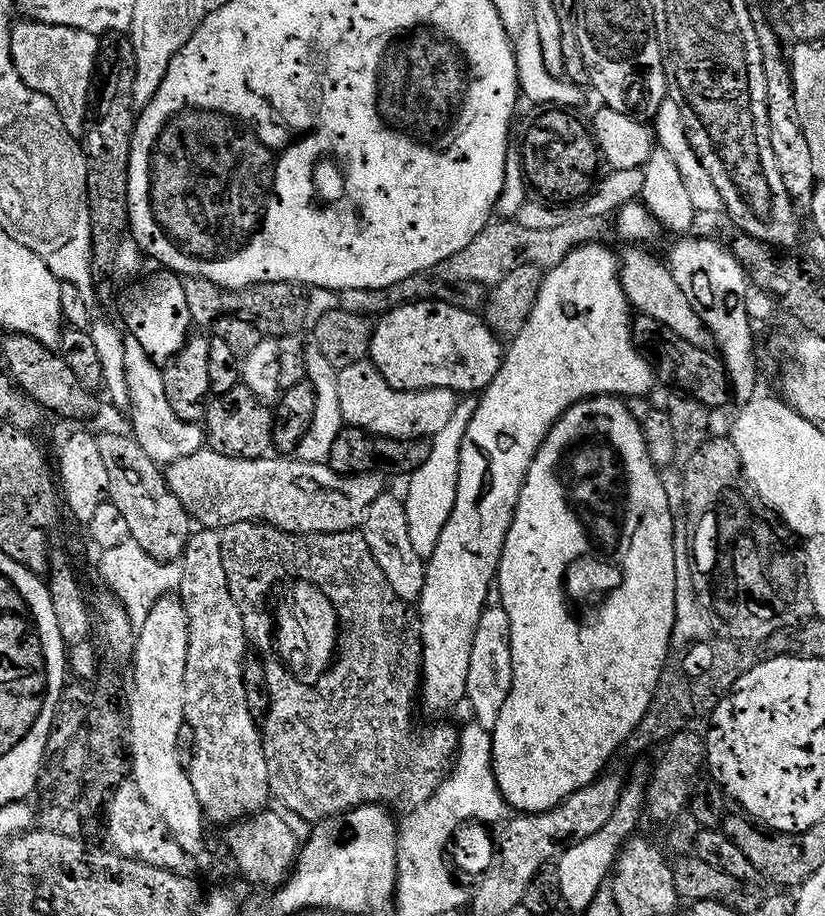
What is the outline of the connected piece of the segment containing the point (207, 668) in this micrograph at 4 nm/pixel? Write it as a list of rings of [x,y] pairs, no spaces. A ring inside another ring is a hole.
[[[196,530],[182,557],[184,580],[178,592],[189,616],[189,654],[186,662],[185,721],[191,730],[196,749],[188,774],[194,791],[201,800],[207,819],[214,825],[243,822],[247,818],[265,811],[268,800],[273,799],[270,786],[270,770],[264,753],[264,737],[261,725],[251,717],[247,705],[243,672],[245,661],[250,656],[250,645],[244,633],[243,616],[231,596],[227,584],[226,570],[222,562],[222,538],[216,530]]]

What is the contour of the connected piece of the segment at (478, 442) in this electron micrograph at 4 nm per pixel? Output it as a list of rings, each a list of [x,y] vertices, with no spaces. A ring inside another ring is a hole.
[[[586,243],[580,245],[579,248],[573,248],[571,252],[565,256],[564,260],[561,261],[560,264],[553,264],[551,267],[547,269],[546,275],[543,277],[543,284],[540,288],[539,294],[537,294],[537,302],[535,306],[533,306],[533,310],[531,314],[529,314],[528,321],[525,324],[525,328],[521,330],[519,334],[514,337],[511,341],[510,347],[507,349],[506,355],[504,357],[504,365],[500,368],[500,373],[498,374],[498,378],[494,378],[494,382],[490,387],[484,389],[482,395],[479,397],[480,405],[476,408],[476,413],[472,416],[472,421],[468,424],[468,429],[463,429],[464,441],[461,446],[461,472],[460,477],[458,478],[458,486],[457,486],[457,502],[454,504],[453,514],[456,516],[456,524],[460,524],[460,528],[470,528],[470,534],[472,536],[478,536],[478,546],[476,548],[480,548],[480,554],[484,556],[484,558],[478,558],[478,560],[484,560],[484,564],[480,564],[478,568],[480,570],[498,570],[500,567],[500,555],[504,553],[504,543],[506,542],[506,538],[508,537],[508,531],[510,530],[510,526],[512,525],[512,519],[514,518],[514,514],[516,513],[516,507],[518,506],[518,502],[520,501],[520,495],[522,494],[522,490],[524,489],[524,483],[526,482],[526,478],[528,477],[528,471],[530,470],[530,466],[534,462],[534,458],[538,454],[538,450],[542,446],[542,442],[546,437],[550,434],[550,430],[555,426],[559,420],[564,416],[565,412],[568,409],[575,406],[575,404],[579,404],[582,400],[590,400],[594,396],[614,396],[617,398],[629,398],[628,396],[642,396],[642,398],[647,397],[650,392],[652,392],[654,388],[654,373],[652,367],[649,366],[647,362],[645,362],[643,356],[640,355],[640,351],[636,348],[636,344],[632,341],[632,326],[630,323],[630,315],[628,316],[628,312],[630,313],[630,305],[628,303],[628,299],[626,298],[626,294],[622,290],[622,286],[620,285],[620,262],[617,256],[617,253],[614,251],[611,252],[608,248],[602,248],[598,252],[598,256],[592,256],[592,247],[591,243]]]

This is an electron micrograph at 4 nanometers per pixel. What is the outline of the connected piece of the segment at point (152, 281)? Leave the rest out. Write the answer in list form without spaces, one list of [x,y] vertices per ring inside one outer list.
[[[156,271],[160,272],[138,281],[125,296],[123,293],[118,300],[118,309],[124,315],[122,324],[127,335],[138,338],[150,359],[155,362],[171,362],[188,343],[194,323],[187,305],[184,280],[174,272]]]

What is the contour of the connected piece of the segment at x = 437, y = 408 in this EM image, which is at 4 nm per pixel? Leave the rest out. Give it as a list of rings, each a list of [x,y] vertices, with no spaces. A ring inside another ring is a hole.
[[[365,360],[354,363],[338,373],[338,394],[343,421],[353,428],[360,428],[366,434],[379,439],[402,440],[411,442],[417,438],[433,438],[439,433],[449,431],[457,410],[459,395],[448,388],[430,388],[422,392],[394,390],[376,365]]]

